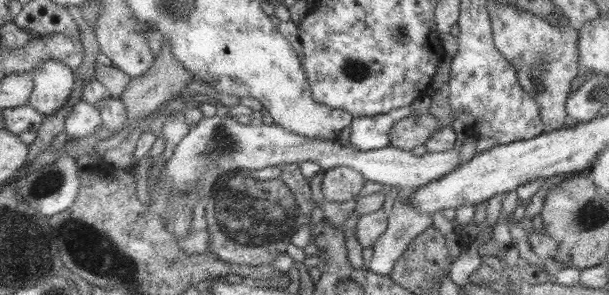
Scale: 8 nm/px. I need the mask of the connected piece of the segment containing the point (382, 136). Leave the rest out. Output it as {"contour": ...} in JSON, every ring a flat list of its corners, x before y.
{"contour":[[411,106,395,108,386,114,376,116,357,116,350,122,346,145,364,151,384,147,388,144,388,132,394,122,409,115,419,114]]}

